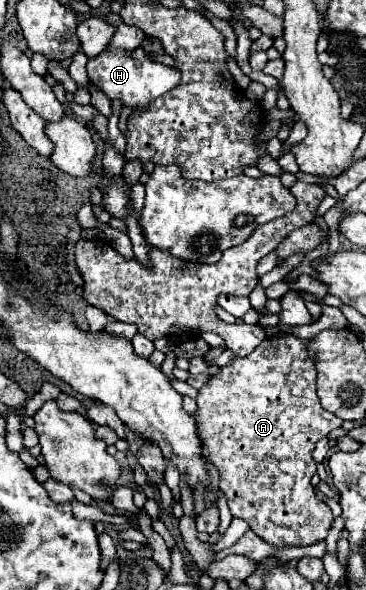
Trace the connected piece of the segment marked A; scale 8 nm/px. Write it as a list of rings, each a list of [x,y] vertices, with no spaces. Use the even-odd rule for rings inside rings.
[[[286,332],[266,336],[250,356],[234,358],[218,374],[210,376],[196,398],[196,434],[202,440],[204,458],[218,468],[218,486],[228,500],[232,516],[246,520],[250,530],[272,546],[316,544],[326,540],[334,522],[330,508],[316,500],[310,484],[312,474],[316,474],[312,452],[322,436],[342,426],[342,420],[320,406],[316,396],[316,366],[308,354],[308,344]]]

